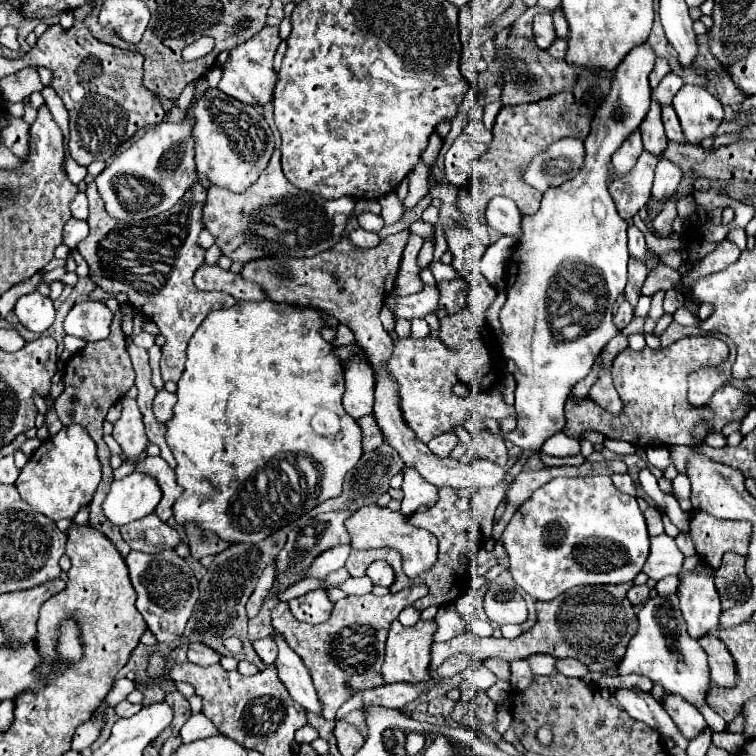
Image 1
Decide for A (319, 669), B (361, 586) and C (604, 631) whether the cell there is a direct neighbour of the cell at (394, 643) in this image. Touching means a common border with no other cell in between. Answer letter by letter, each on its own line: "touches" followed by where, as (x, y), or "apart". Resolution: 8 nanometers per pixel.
A: touches (383, 651)
B: apart
C: touches (431, 659)

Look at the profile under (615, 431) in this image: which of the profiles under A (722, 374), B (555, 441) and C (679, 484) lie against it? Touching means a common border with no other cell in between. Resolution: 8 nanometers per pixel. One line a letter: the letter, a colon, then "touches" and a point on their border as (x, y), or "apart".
A: touches (707, 368)
B: touches (570, 436)
C: apart

